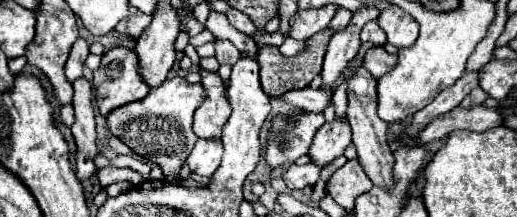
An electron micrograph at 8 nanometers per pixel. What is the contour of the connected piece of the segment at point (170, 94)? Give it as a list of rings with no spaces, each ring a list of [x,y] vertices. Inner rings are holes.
[[[185,78],[165,80],[159,88],[151,90],[143,100],[131,102],[113,110],[107,116],[107,126],[111,134],[121,138],[135,154],[161,166],[163,174],[169,178],[179,176],[187,154],[193,150],[197,138],[193,132],[193,114],[203,104],[205,90],[201,84],[189,84]]]

